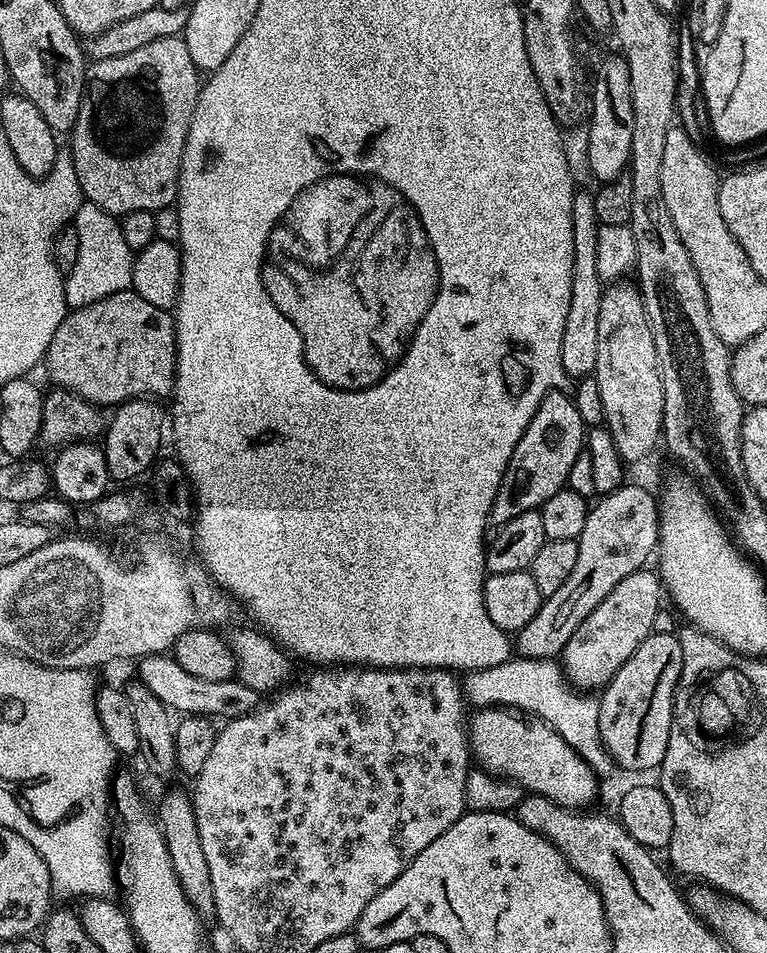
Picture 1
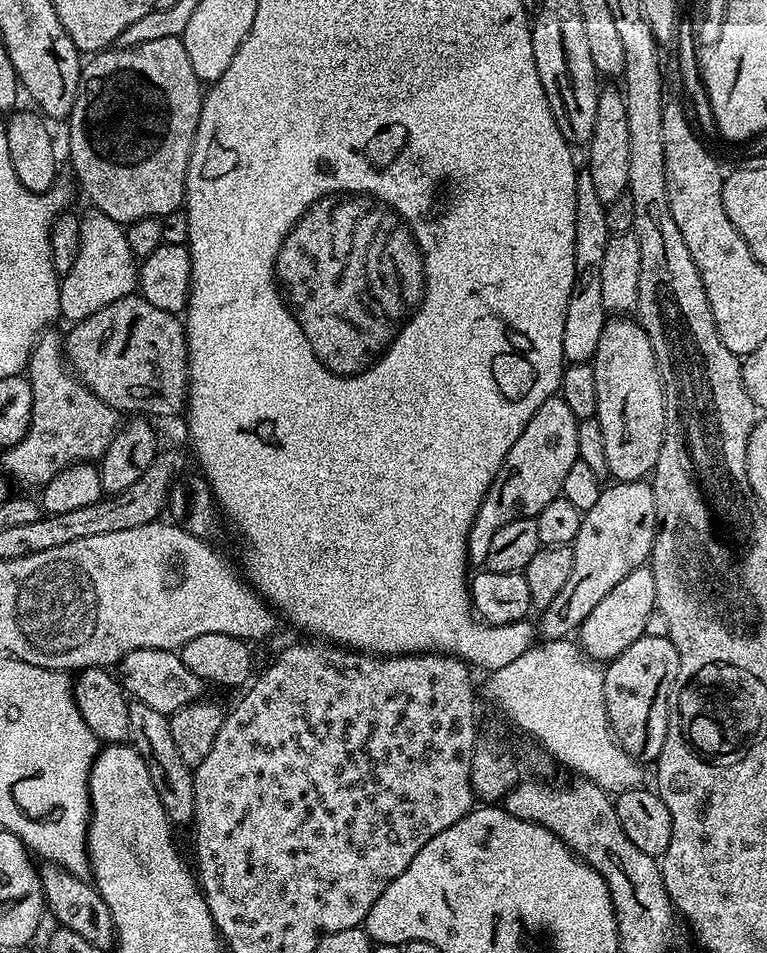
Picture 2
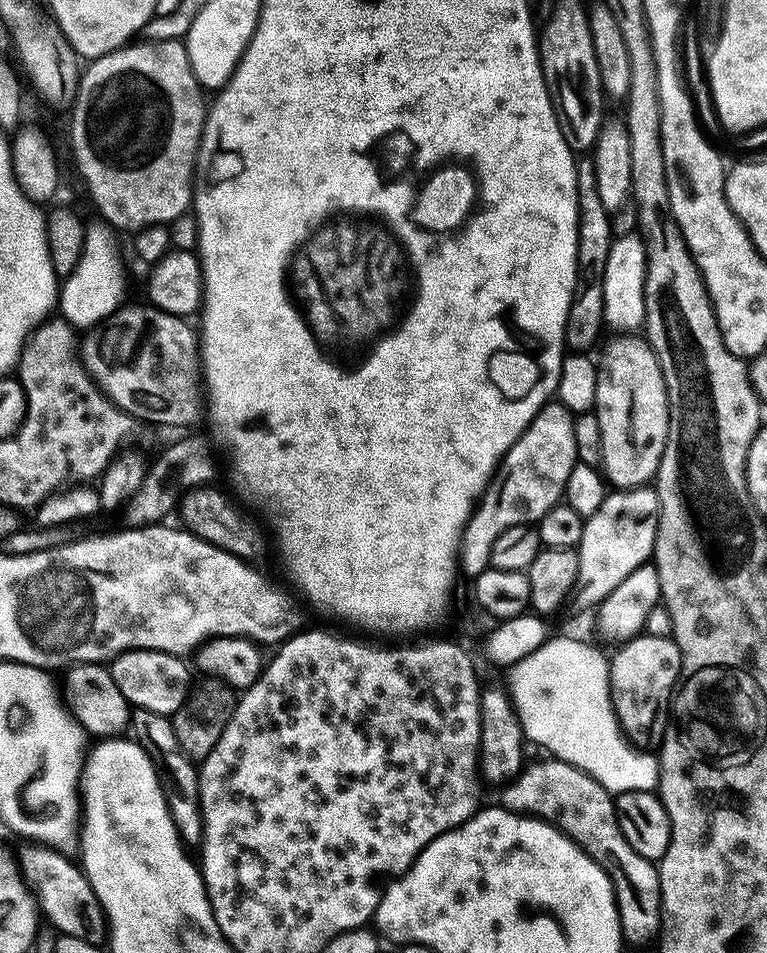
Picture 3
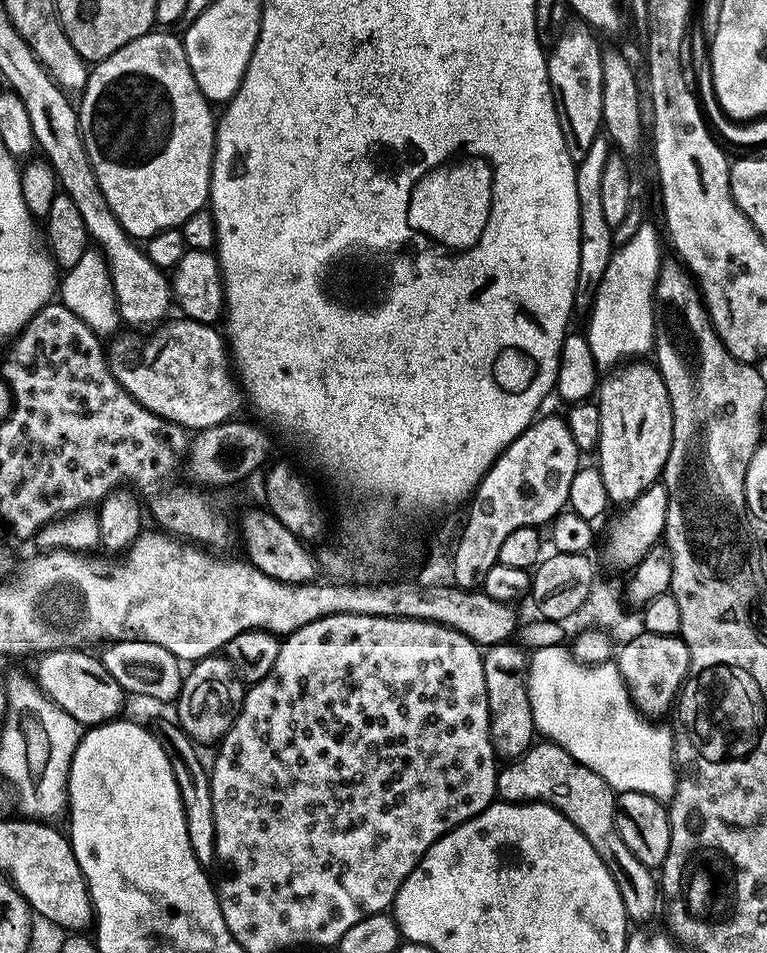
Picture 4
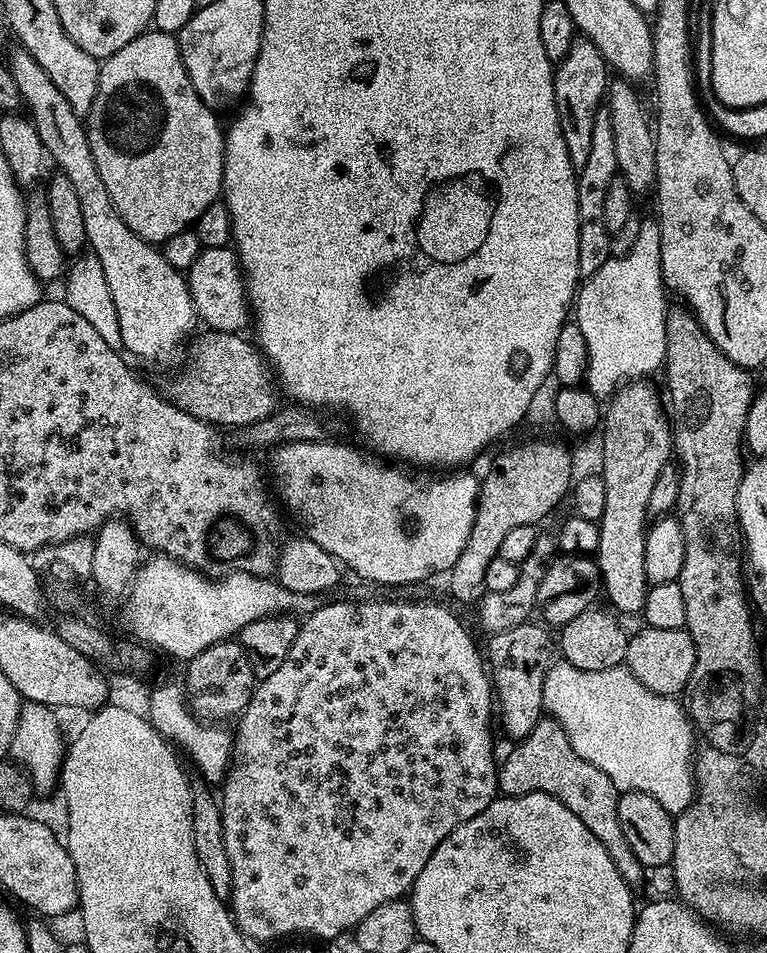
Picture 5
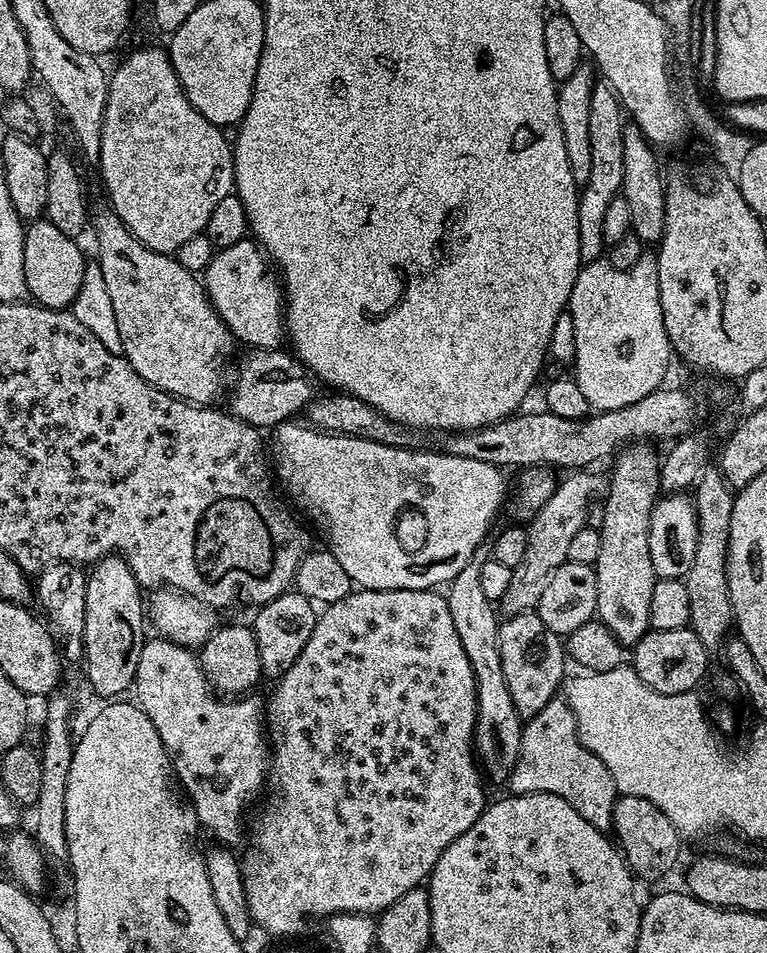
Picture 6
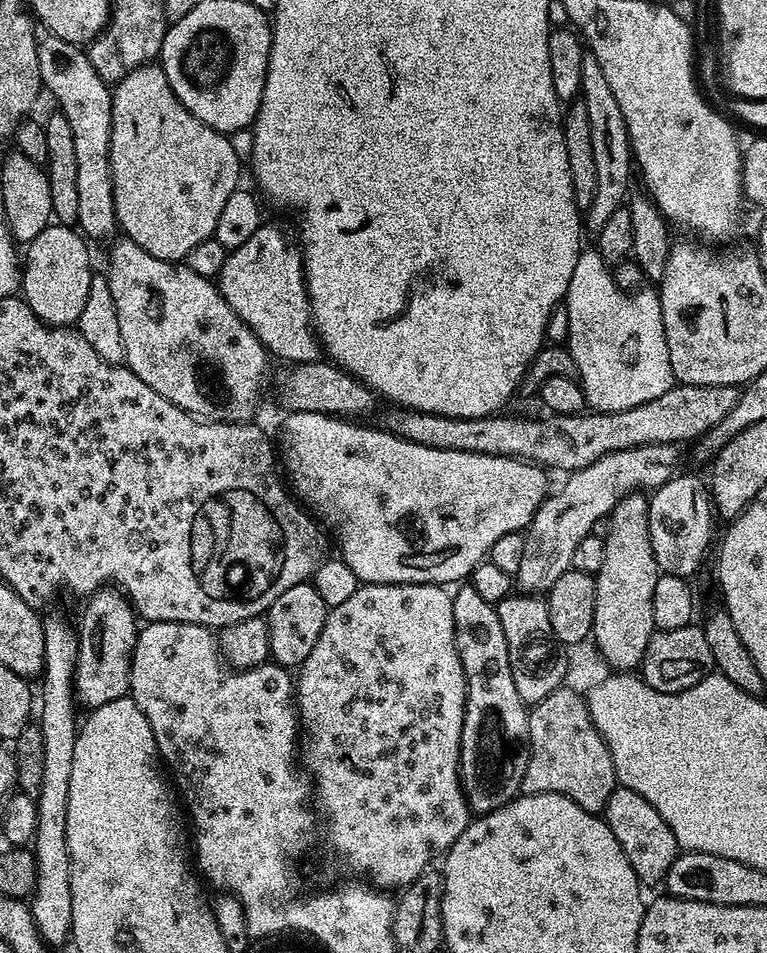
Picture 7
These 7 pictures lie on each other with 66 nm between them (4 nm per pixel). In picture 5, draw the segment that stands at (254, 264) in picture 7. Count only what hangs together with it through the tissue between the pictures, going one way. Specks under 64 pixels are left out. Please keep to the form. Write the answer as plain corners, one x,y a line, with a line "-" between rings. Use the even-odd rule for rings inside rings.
231,247
204,248
194,258
194,266
186,273
190,298
196,307
196,315
214,332
243,333
250,324
250,309
244,273
240,271
240,257

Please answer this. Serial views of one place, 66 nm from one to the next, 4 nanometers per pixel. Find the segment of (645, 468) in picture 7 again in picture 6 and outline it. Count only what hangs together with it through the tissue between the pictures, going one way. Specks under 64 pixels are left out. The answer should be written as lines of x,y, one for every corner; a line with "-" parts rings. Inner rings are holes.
576,470
565,476
568,477
557,483
554,494
550,494
548,501
531,517
532,524
527,525
526,558
522,558
522,562
518,562
518,566
512,569
510,586
506,586
506,594
502,594
498,601
499,611
505,617
535,609
538,598
542,598
550,582
550,574
554,574
554,570
558,570
558,566
562,566
568,559
570,538
574,538
574,534
589,523
588,499
601,495
602,480
600,484
592,470

